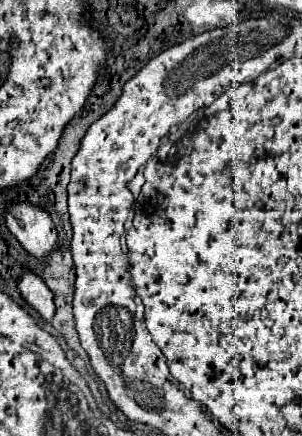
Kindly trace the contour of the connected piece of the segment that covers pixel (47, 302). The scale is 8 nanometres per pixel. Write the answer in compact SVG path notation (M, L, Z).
M27 271L23 273L21 281L19 281L19 291L23 295L23 299L41 313L41 317L45 321L51 321L55 315L55 305L53 305L53 293L49 291L49 287L43 283L43 279L39 279L35 273Z

